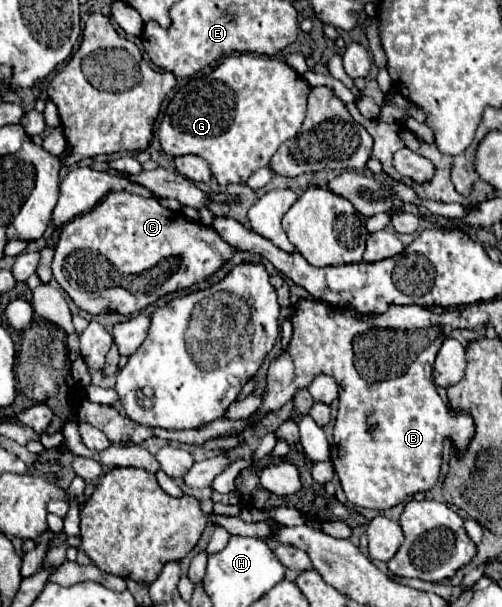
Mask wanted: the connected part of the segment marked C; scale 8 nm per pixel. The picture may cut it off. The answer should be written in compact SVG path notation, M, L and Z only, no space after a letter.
M111 191L91 211L63 225L51 269L55 281L67 291L79 309L91 315L109 311L131 315L171 291L185 289L207 279L231 257L233 247L225 243L213 227L187 219L181 211L171 211L157 199L145 199L129 191Z

